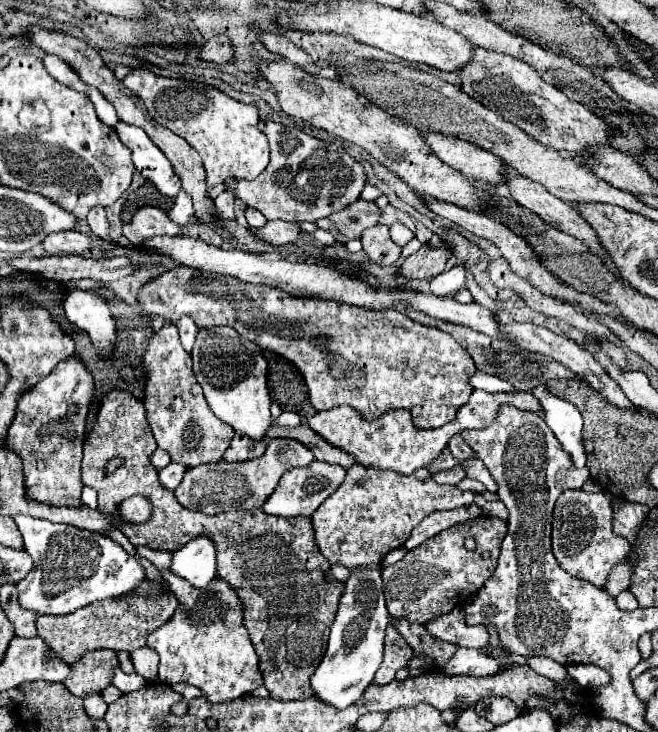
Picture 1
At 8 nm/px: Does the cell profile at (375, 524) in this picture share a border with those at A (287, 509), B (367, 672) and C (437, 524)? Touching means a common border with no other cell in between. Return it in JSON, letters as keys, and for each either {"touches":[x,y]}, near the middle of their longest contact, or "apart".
{"A":{"touches":[330,495]},"B":{"touches":[365,565]},"C":{"touches":[431,514]}}

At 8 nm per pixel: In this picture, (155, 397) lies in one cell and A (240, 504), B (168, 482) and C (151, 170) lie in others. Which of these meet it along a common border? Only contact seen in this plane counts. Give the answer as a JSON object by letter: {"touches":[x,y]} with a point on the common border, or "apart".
{"A":{"touches":[204,463]},"B":{"touches":[179,463]},"C":"apart"}

